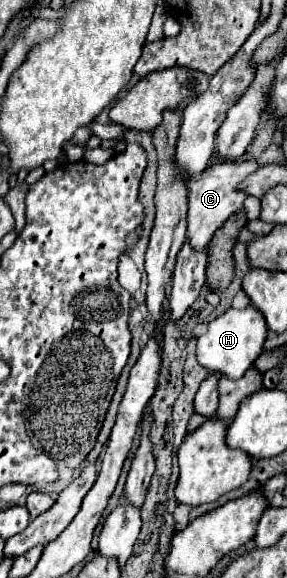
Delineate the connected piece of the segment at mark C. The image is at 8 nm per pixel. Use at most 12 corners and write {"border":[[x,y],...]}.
{"border":[[256,160],[208,164],[188,182],[196,250],[242,208]]}

